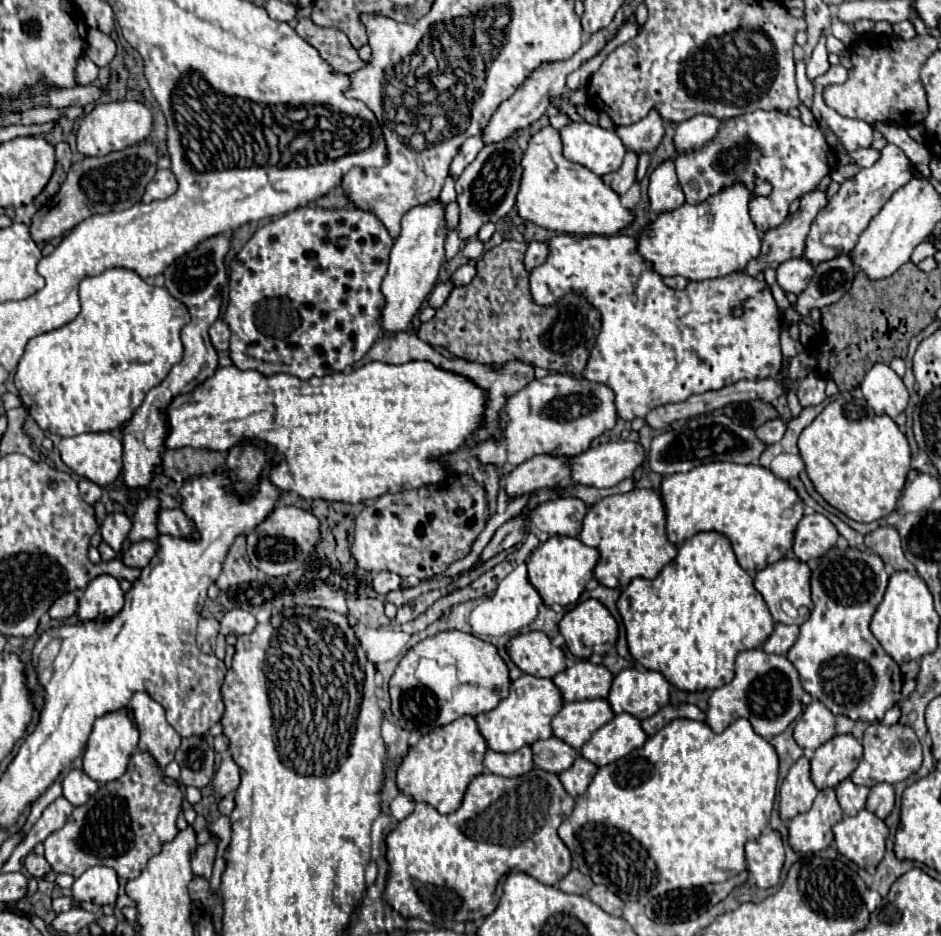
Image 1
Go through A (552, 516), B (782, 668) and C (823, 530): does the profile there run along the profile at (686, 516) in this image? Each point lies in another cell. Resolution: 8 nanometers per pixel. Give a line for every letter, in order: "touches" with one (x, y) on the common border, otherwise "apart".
A: apart
B: apart
C: touches (793, 532)

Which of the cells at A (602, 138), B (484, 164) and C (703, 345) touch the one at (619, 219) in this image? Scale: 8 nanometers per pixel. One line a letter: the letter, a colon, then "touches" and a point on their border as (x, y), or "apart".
A: touches (575, 161)
B: touches (520, 176)
C: touches (588, 234)

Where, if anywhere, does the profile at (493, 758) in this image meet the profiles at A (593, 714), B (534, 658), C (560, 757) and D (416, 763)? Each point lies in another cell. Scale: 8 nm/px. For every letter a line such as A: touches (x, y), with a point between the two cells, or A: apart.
A: apart
B: apart
C: touches (532, 756)
D: touches (483, 759)

